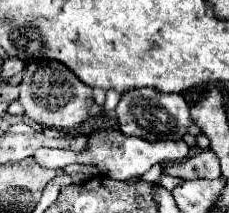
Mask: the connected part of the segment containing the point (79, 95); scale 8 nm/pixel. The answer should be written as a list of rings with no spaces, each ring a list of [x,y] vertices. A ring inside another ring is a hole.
[[[41,60],[27,64],[27,74],[19,84],[21,96],[19,102],[25,108],[25,114],[43,128],[59,128],[67,130],[79,126],[81,122],[99,116],[101,106],[93,100],[93,90],[83,84],[67,66],[53,60]]]

